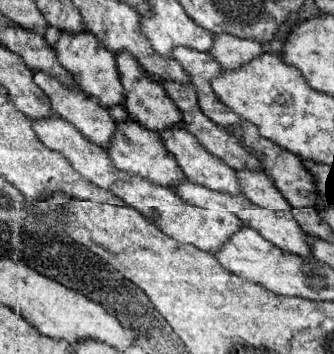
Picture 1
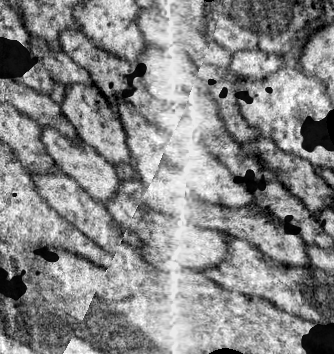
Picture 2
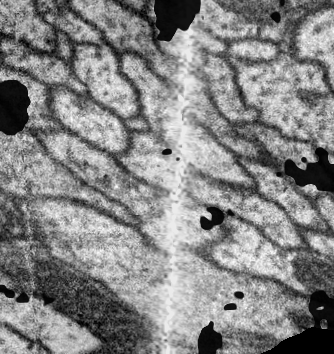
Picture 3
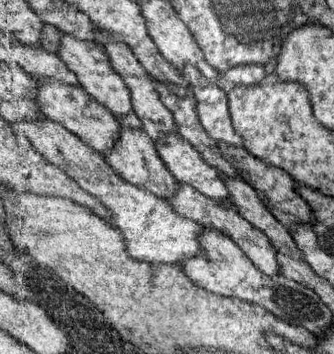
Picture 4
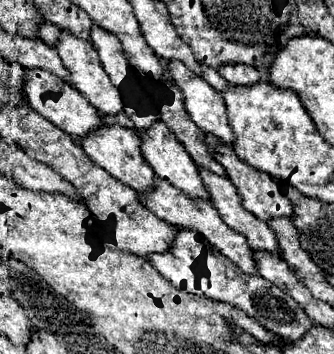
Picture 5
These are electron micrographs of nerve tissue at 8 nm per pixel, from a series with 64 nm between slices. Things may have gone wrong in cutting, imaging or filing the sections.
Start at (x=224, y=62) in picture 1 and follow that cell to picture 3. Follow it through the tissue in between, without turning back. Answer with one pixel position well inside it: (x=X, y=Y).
(x=255, y=51)

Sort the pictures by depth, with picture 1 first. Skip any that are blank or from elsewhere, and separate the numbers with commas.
1, 2, 3, 4, 5

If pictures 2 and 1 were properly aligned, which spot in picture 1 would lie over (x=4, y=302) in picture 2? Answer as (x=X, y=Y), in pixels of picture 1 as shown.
(x=10, y=227)

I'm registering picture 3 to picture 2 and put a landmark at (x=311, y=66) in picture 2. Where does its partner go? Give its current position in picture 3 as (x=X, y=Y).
(x=314, y=55)

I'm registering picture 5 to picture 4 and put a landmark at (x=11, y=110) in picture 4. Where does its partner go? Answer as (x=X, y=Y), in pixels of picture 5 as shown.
(x=5, y=105)

